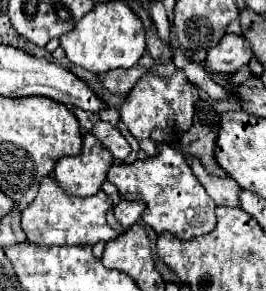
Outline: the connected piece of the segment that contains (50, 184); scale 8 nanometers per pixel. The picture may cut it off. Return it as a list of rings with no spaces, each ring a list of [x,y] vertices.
[[[46,176],[40,182],[38,196],[28,204],[28,208],[22,212],[22,228],[26,232],[26,238],[40,244],[40,246],[66,246],[66,244],[96,244],[98,240],[110,242],[118,236],[114,228],[106,222],[106,212],[112,208],[110,196],[106,196],[102,190],[96,196],[80,198],[80,196],[68,196],[56,184],[54,176]]]

